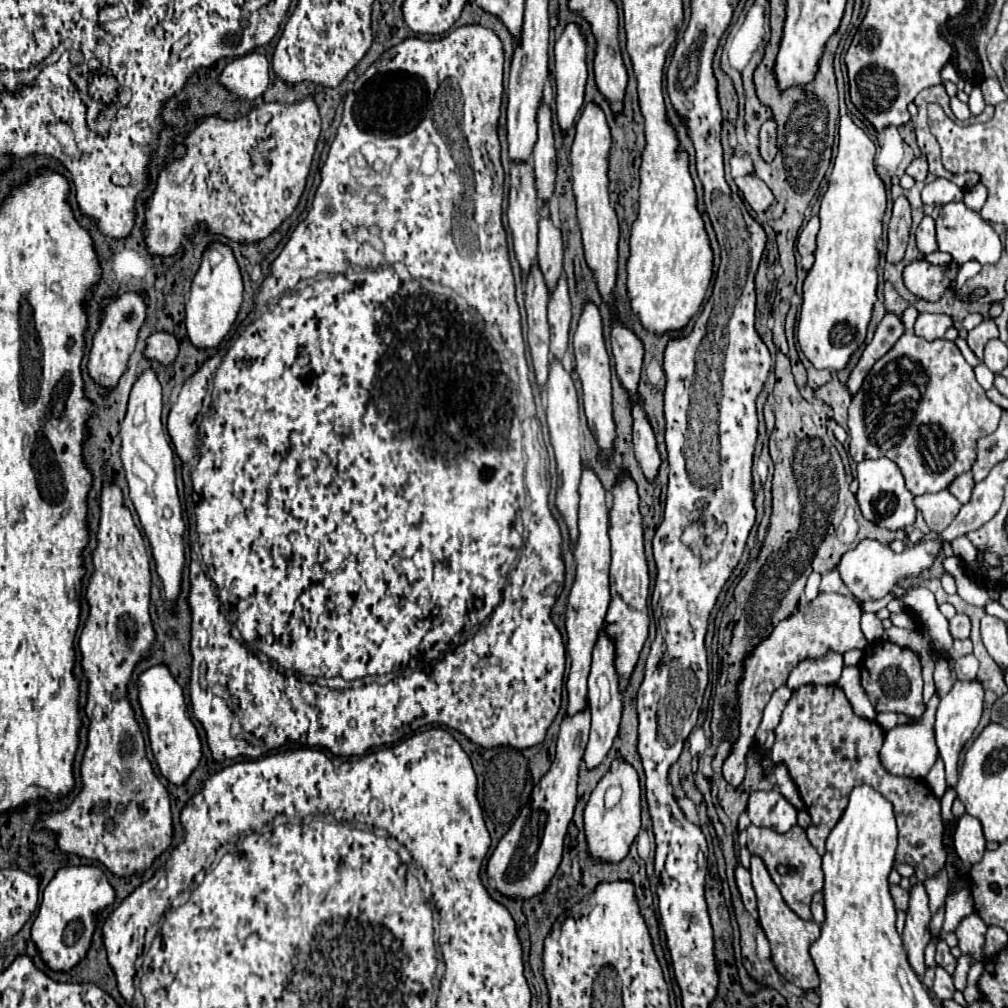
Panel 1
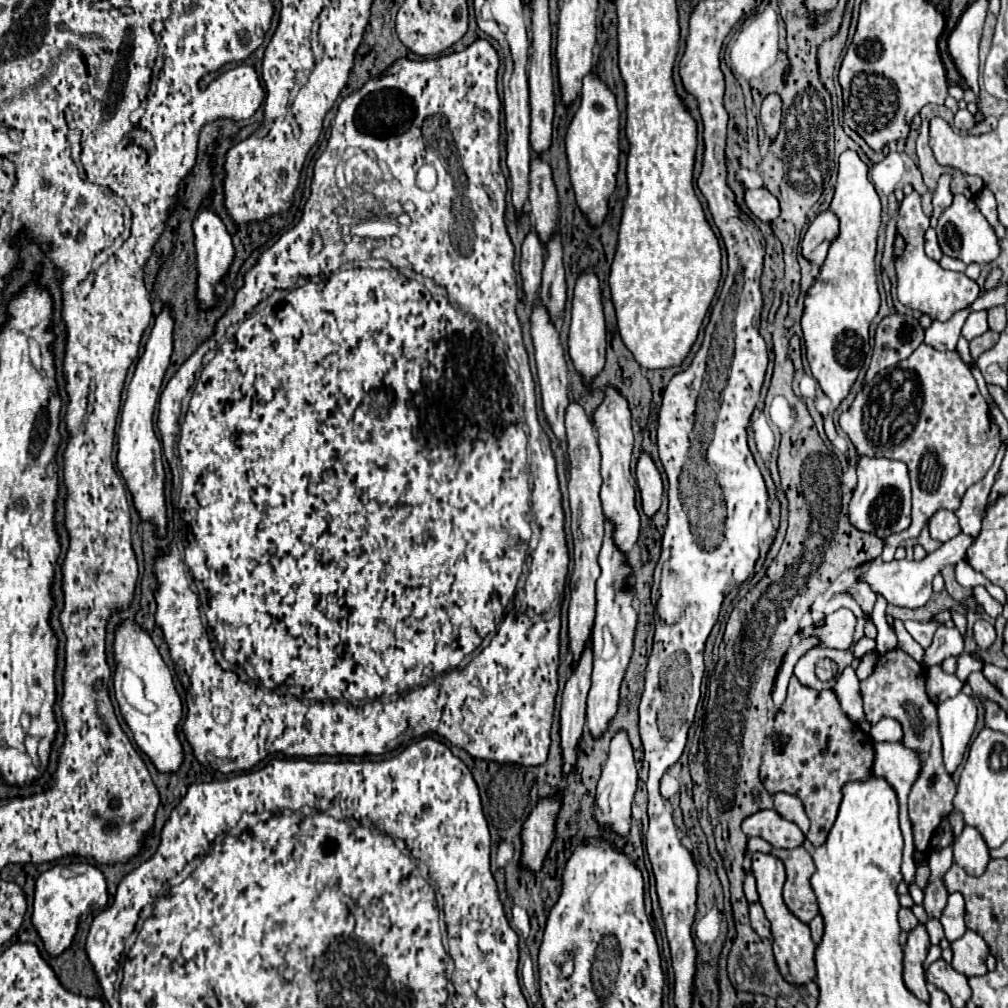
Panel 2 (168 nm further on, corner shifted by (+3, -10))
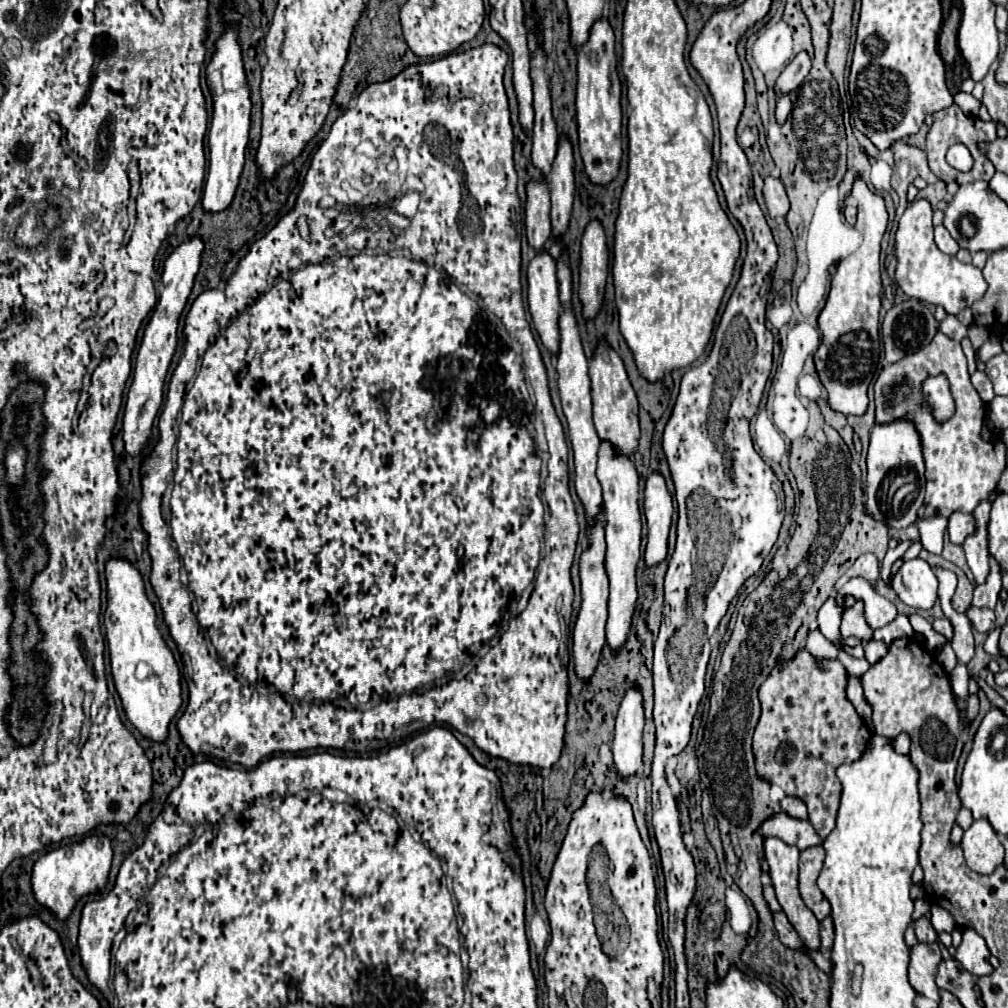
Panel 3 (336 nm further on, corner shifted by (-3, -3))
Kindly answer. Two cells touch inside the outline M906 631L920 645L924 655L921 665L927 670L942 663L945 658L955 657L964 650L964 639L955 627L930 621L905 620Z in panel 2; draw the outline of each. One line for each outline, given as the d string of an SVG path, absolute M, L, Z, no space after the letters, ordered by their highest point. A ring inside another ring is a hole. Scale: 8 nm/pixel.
M905 620L903 622L906 631L910 633L912 639L920 645L921 649L928 648L931 641L933 641L933 636L940 623L930 622L930 621L916 621L916 620Z
M942 623L933 636L928 648L923 649L921 665L927 670L942 663L945 658L955 657L964 650L964 639L955 627L946 627Z

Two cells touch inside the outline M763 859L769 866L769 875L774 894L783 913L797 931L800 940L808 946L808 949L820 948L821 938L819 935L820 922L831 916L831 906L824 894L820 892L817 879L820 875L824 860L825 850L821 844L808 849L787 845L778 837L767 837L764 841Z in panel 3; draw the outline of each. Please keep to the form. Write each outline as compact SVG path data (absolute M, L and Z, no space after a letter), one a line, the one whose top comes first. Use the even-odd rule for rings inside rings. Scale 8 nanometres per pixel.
M767 837L764 841L763 859L767 861L769 866L769 875L772 887L774 887L774 894L783 913L788 917L788 921L797 931L800 940L808 946L808 949L815 950L820 948L821 938L819 935L820 922L814 916L814 913L806 907L802 896L800 896L798 878L799 878L799 858L801 849L798 847L787 845L784 841L778 839L778 837Z
M821 844L801 850L798 878L800 896L819 922L831 916L830 903L817 885L824 860L825 850Z

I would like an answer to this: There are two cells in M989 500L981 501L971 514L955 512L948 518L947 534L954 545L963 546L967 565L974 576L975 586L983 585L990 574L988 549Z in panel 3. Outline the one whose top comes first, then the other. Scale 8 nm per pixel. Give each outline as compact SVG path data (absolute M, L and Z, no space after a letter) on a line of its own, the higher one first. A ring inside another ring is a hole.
M989 500L981 501L976 507L975 512L971 513L975 518L976 530L971 536L967 537L967 541L963 543L967 565L974 576L975 586L983 585L990 574L988 549L988 531L989 513L991 510L991 503Z
M955 512L948 518L947 534L949 534L949 541L954 545L963 546L967 537L975 530L975 518L971 514Z

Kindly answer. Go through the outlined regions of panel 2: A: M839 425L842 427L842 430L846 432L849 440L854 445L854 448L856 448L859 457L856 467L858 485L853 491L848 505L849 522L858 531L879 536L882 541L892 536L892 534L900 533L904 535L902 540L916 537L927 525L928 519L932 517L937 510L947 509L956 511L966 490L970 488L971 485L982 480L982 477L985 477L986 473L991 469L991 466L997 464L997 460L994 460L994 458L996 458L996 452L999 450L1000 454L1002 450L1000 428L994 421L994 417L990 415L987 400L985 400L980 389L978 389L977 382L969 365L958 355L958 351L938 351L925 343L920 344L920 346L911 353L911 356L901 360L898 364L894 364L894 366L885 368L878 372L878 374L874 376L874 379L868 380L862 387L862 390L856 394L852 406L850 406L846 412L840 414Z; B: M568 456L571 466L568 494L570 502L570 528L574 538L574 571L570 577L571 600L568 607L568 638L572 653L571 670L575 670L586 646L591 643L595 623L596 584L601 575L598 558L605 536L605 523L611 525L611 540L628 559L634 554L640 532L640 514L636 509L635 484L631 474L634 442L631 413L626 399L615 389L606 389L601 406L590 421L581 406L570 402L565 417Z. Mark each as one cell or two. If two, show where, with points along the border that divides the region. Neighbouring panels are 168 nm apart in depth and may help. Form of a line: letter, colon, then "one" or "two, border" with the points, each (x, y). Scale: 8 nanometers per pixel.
A: two, border (859, 457), (886, 457), (901, 461), (905, 465), (910, 485), (910, 523), (903, 533)
B: two, border (593, 421), (600, 452), (602, 478), (598, 494), (606, 521)

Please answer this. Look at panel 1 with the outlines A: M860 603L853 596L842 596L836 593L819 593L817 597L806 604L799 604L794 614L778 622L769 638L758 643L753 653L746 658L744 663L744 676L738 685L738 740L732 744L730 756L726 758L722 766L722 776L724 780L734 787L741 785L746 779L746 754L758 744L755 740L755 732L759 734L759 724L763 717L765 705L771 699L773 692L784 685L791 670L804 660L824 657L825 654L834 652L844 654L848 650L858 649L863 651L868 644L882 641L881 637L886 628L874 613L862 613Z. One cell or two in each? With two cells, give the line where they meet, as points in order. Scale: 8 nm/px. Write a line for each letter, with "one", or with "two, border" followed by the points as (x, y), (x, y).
A: two, border (862, 613), (859, 619), (859, 627), (868, 643)

